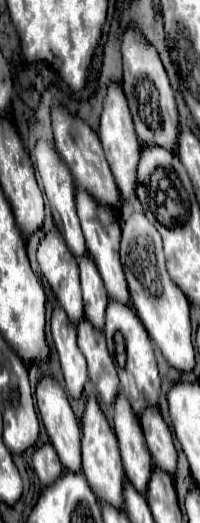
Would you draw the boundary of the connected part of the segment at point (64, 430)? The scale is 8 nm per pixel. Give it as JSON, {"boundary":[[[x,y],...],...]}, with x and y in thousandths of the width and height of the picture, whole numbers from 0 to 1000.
{"boundary":[[[205,725],[185,736],[185,778],[315,893],[335,901],[405,901],[405,820],[345,774],[315,740],[265,725]]]}

